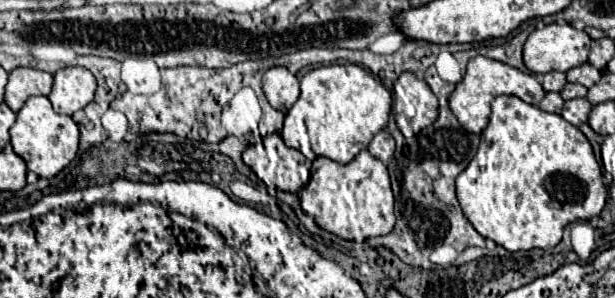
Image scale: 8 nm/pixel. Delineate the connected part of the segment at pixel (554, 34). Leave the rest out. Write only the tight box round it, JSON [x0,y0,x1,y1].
[523,22,591,74]

